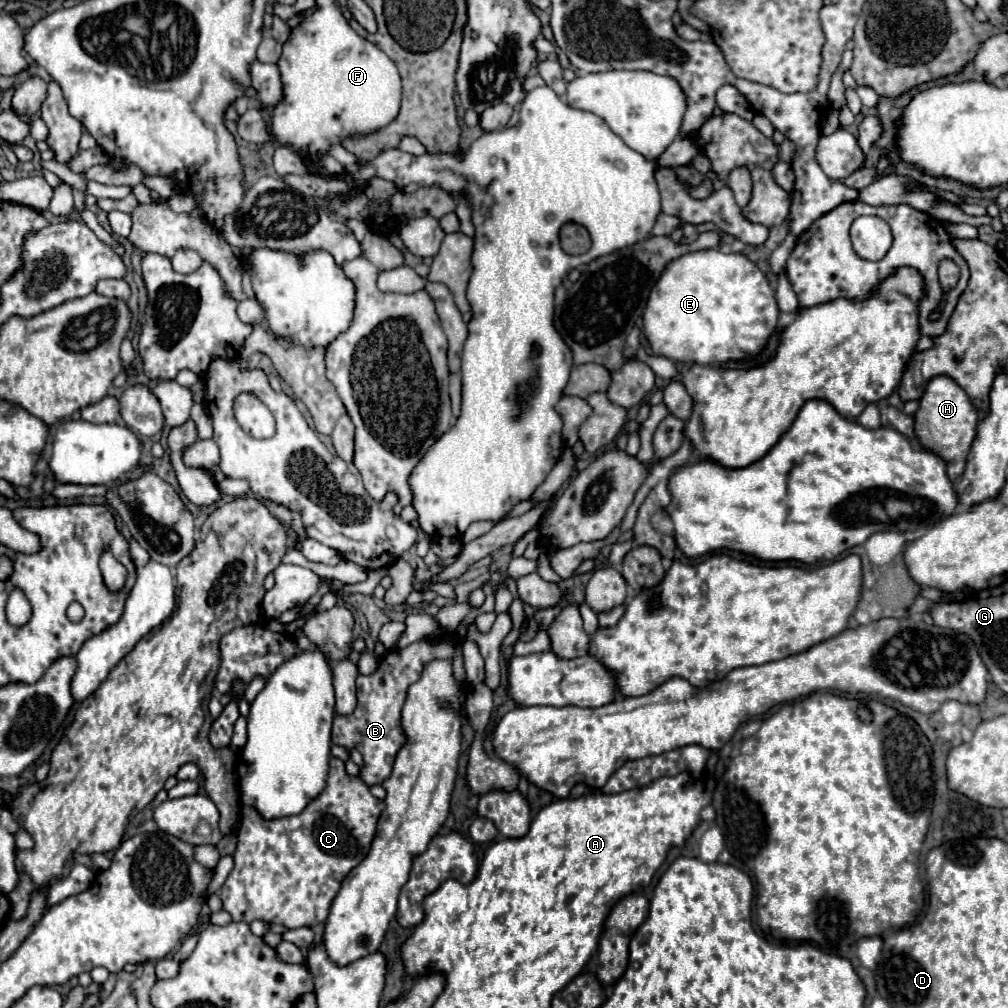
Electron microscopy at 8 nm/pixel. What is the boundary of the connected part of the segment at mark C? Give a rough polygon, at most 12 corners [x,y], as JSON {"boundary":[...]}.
{"boundary":[[332,757],[292,817],[242,807],[232,921],[326,921],[384,803]]}

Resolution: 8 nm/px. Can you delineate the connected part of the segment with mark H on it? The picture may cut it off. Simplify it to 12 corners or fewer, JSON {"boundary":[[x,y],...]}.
{"boundary":[[946,375],[926,385],[914,421],[924,449],[964,471],[978,415]]}

